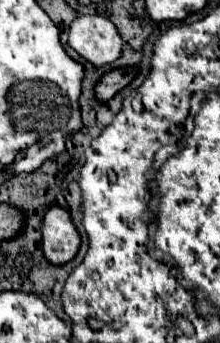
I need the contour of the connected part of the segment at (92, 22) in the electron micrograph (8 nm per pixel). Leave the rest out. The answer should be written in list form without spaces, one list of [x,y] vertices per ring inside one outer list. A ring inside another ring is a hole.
[[[78,16],[68,28],[68,46],[100,68],[120,56],[122,40],[106,16]]]

